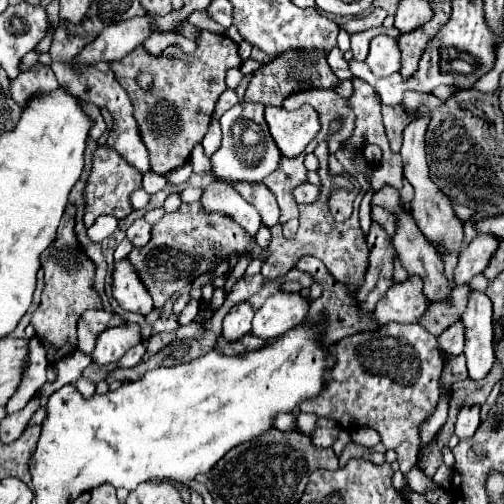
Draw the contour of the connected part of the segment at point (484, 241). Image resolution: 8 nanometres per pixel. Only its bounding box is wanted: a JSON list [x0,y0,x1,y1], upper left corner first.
[455,234,499,284]

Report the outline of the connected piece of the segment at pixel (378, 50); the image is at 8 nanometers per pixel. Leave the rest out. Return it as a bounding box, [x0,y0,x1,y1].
[367,34,399,78]

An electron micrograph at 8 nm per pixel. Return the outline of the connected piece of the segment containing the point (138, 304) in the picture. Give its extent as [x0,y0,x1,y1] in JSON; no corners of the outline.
[113,260,153,314]

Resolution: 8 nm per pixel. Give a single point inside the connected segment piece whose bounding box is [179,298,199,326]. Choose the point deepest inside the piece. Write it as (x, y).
(192, 308)

